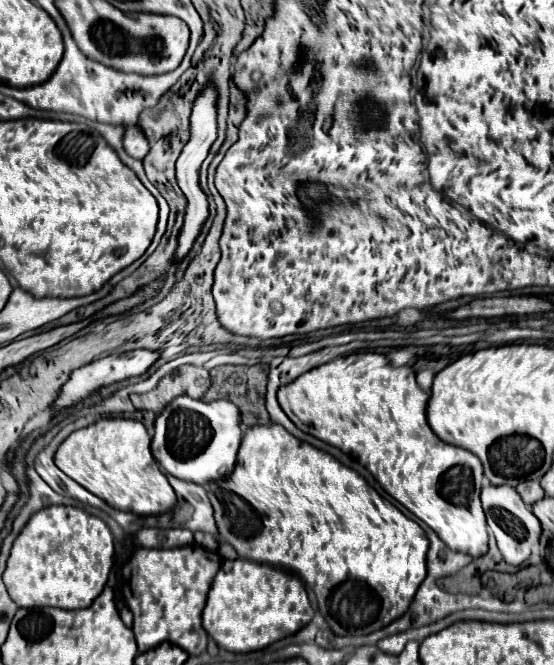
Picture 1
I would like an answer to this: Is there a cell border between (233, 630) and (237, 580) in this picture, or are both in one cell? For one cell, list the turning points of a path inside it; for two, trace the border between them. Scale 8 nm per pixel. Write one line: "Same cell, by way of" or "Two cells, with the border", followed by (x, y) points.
Same cell, by way of (234, 606)

